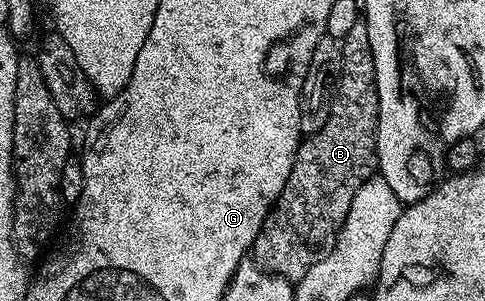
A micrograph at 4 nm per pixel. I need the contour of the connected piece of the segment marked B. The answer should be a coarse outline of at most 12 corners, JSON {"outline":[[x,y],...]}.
{"outline":[[366,22],[341,40],[331,112],[255,238],[298,281],[332,249],[379,162]]}

